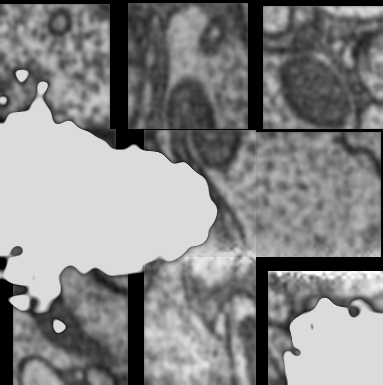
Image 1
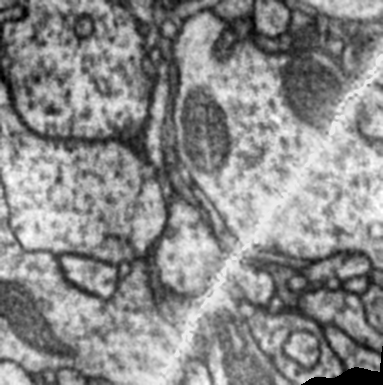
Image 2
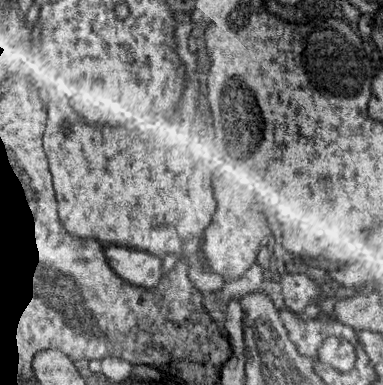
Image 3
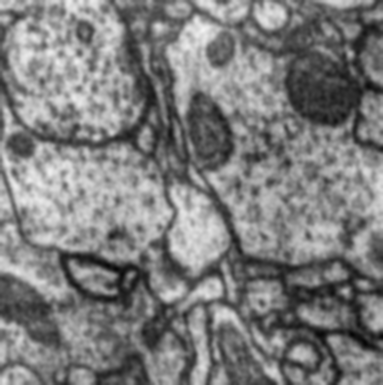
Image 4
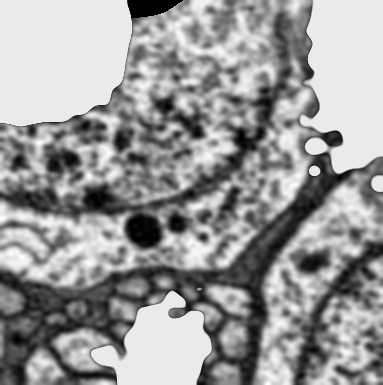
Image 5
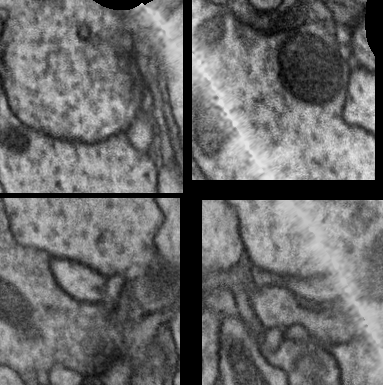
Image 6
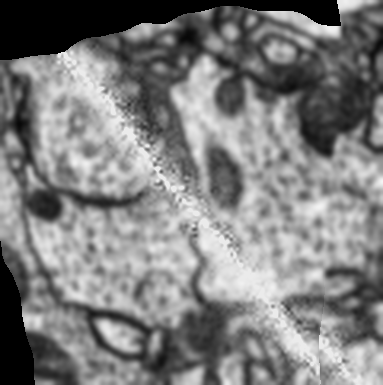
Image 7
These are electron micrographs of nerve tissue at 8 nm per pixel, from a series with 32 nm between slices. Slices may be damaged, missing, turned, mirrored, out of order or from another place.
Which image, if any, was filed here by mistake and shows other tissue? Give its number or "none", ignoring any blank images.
5

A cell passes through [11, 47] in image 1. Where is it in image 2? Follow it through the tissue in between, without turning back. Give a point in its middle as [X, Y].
[93, 88]

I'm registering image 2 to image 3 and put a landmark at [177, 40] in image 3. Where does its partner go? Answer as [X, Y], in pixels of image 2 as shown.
[140, 56]

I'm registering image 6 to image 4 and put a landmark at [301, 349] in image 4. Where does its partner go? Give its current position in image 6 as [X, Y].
[308, 361]

